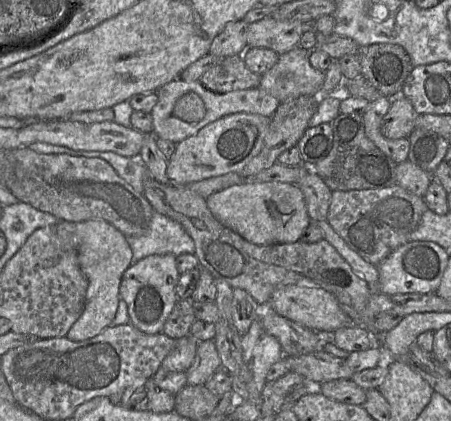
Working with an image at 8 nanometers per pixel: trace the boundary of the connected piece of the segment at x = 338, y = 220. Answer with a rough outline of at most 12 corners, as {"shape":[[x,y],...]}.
{"shape":[[397,185],[332,191],[326,220],[378,266],[427,210]]}

